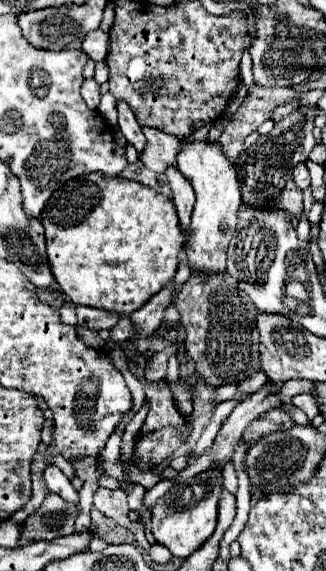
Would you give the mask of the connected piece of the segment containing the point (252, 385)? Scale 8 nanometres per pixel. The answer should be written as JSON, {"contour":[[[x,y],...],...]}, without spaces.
{"contour":[[[261,373],[261,377],[253,377],[253,379],[247,379],[241,387],[239,387],[239,393],[235,395],[235,399],[241,395],[241,393],[253,393],[253,391],[259,391],[265,383],[269,381],[269,377],[265,373]]]}

